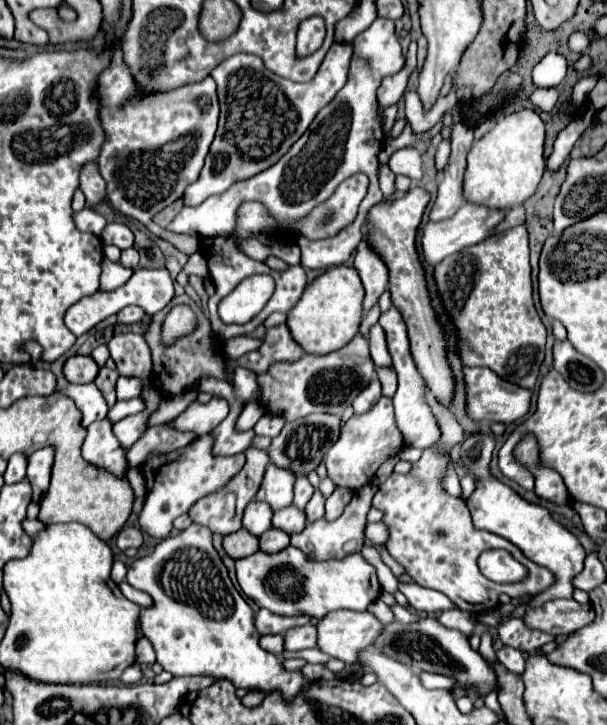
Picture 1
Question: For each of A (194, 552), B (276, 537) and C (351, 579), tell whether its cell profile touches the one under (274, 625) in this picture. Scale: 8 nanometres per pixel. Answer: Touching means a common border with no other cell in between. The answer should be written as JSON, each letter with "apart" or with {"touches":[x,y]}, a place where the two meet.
{"A":{"touches":[254,624]},"B":"apart","C":{"touches":[283,614]}}

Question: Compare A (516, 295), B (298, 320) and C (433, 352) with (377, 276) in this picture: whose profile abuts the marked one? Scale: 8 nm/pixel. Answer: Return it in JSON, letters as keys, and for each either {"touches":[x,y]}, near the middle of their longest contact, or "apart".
{"A":"apart","B":{"touches":[362,286]},"C":{"touches":[380,260]}}

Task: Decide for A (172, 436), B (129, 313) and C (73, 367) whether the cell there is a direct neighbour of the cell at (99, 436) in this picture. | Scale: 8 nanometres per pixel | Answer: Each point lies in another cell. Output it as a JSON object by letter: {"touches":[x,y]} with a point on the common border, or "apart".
{"A":{"touches":[126,458]},"B":"apart","C":"apart"}

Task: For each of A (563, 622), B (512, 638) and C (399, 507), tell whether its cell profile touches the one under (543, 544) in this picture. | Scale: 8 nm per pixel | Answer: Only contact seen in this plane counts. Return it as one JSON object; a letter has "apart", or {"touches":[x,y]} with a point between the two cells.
{"A":{"touches":[546,602]},"B":{"touches":[508,619]},"C":{"touches":[514,544]}}

